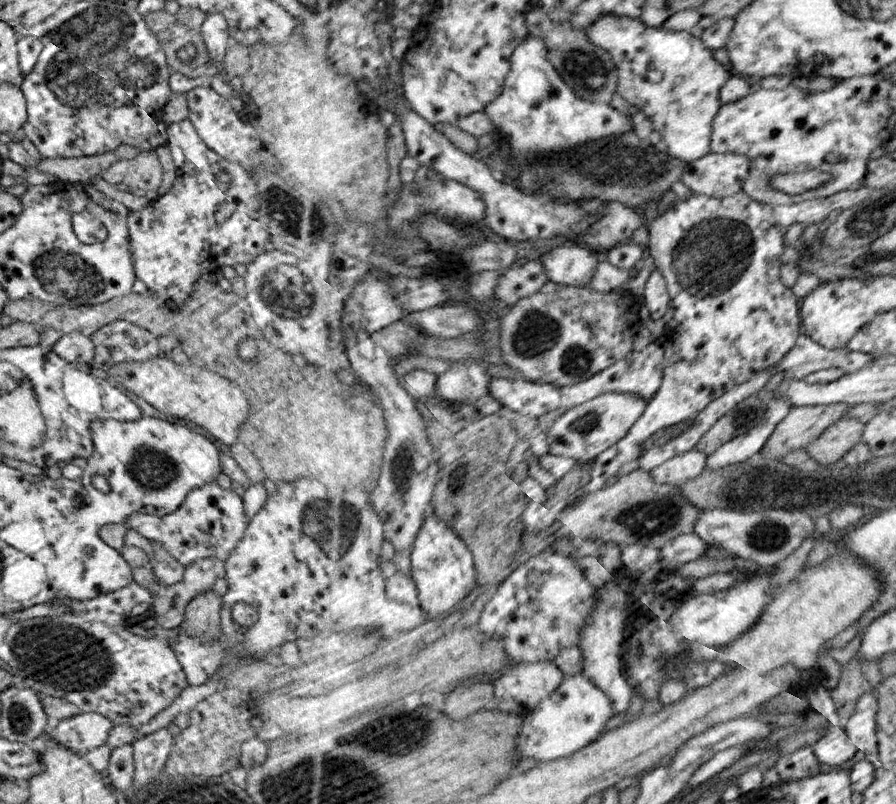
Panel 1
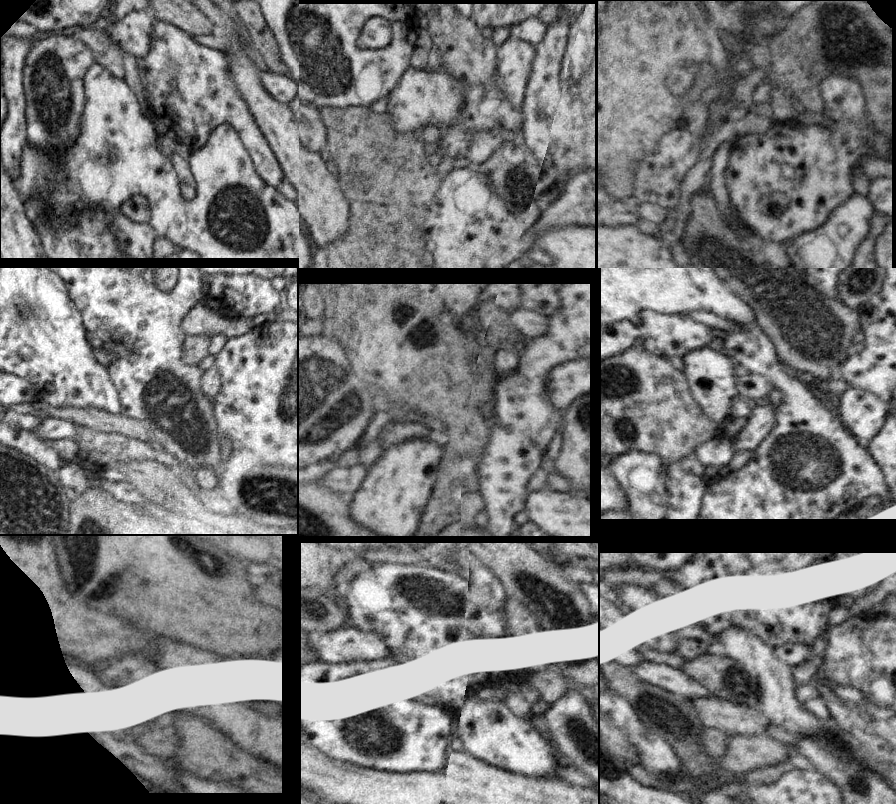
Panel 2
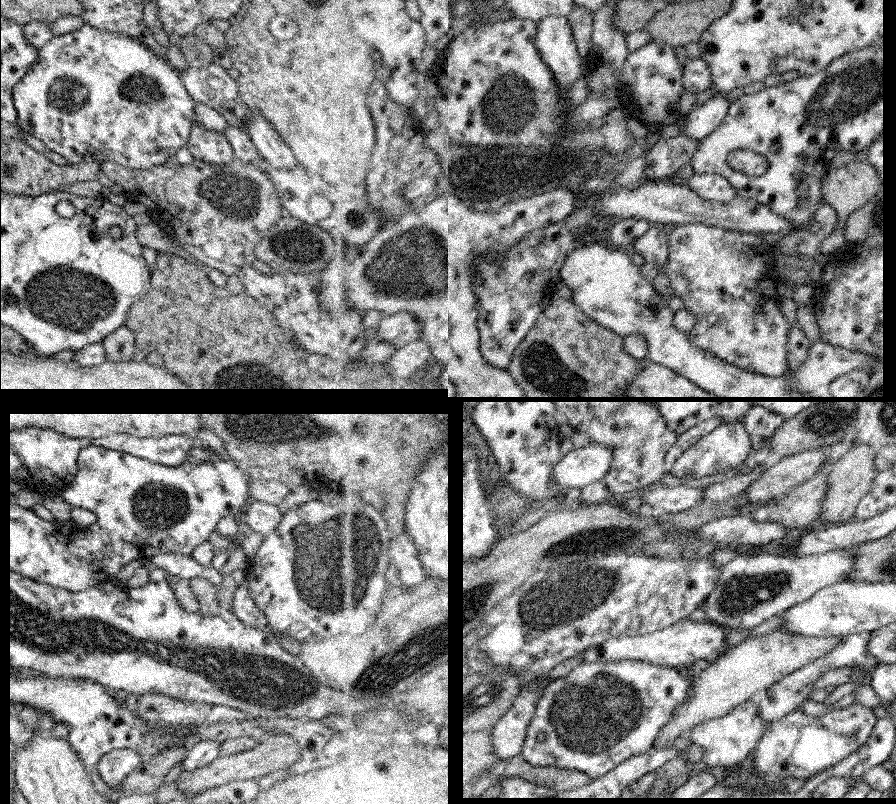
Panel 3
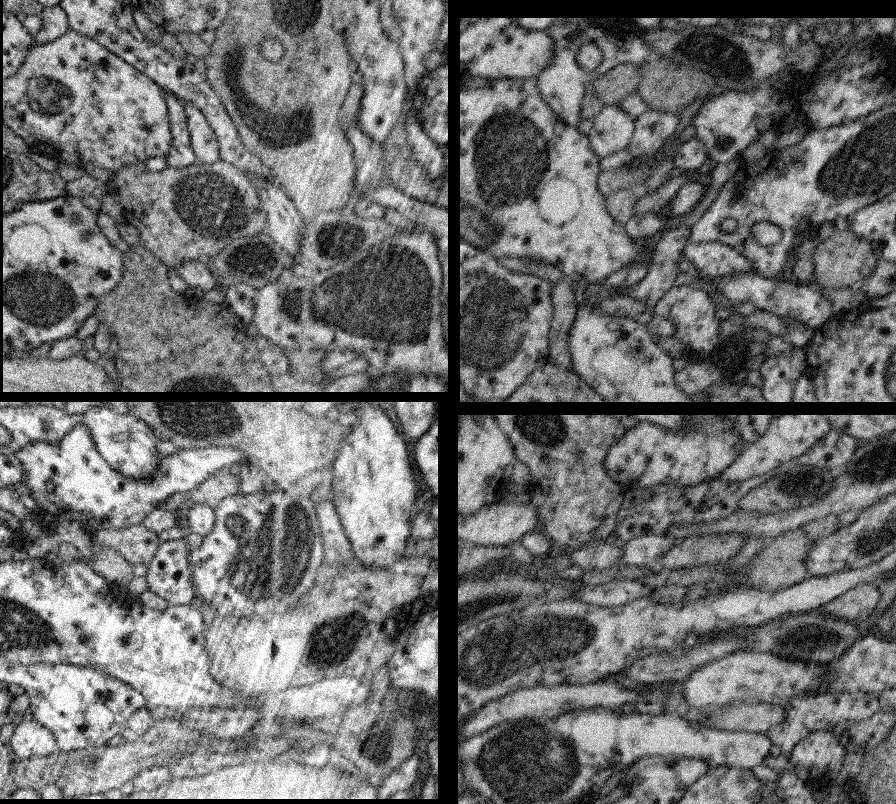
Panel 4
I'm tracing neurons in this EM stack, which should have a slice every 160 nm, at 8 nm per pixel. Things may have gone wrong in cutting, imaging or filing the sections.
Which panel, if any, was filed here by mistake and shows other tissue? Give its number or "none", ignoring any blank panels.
none

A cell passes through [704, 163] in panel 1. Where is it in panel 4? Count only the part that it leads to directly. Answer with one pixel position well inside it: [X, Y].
[716, 261]

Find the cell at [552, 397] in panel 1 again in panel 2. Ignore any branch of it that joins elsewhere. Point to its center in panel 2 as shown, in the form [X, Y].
[664, 500]

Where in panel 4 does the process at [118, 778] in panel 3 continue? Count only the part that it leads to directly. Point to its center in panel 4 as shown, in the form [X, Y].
[30, 740]

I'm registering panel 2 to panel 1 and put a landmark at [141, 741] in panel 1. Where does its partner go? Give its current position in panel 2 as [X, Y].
[26, 429]

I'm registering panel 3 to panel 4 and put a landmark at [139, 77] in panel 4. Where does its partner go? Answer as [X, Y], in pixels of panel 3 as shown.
[159, 67]

